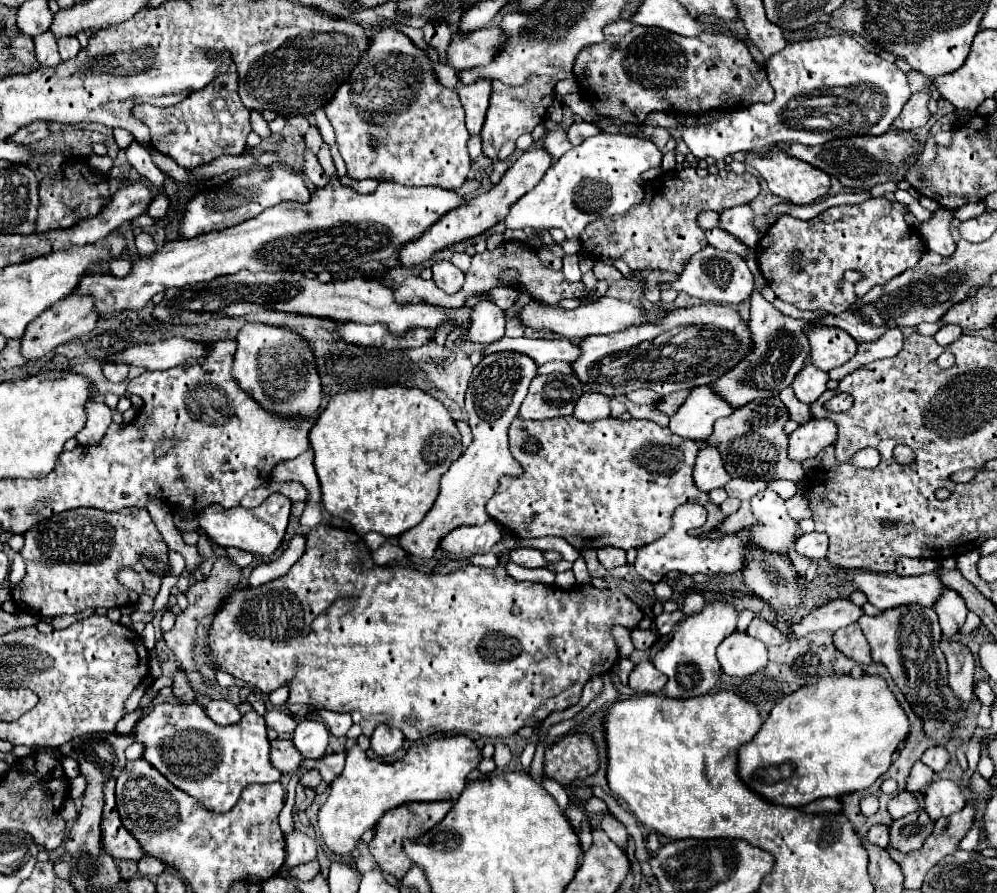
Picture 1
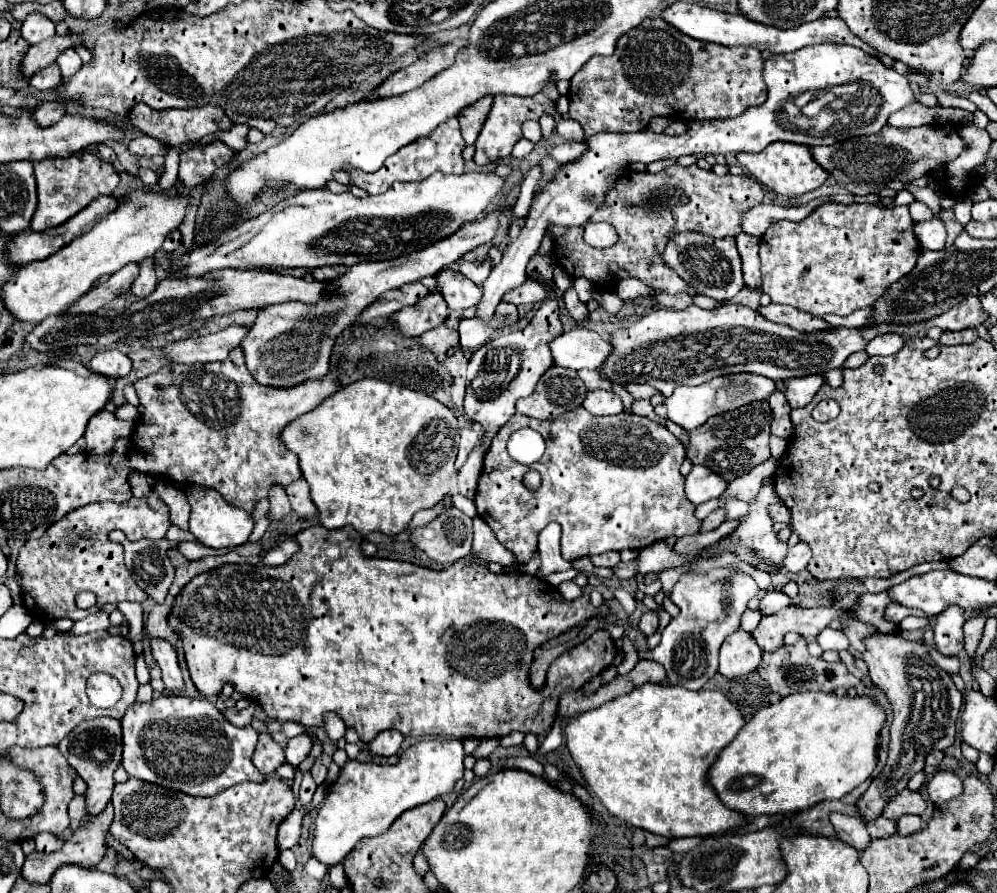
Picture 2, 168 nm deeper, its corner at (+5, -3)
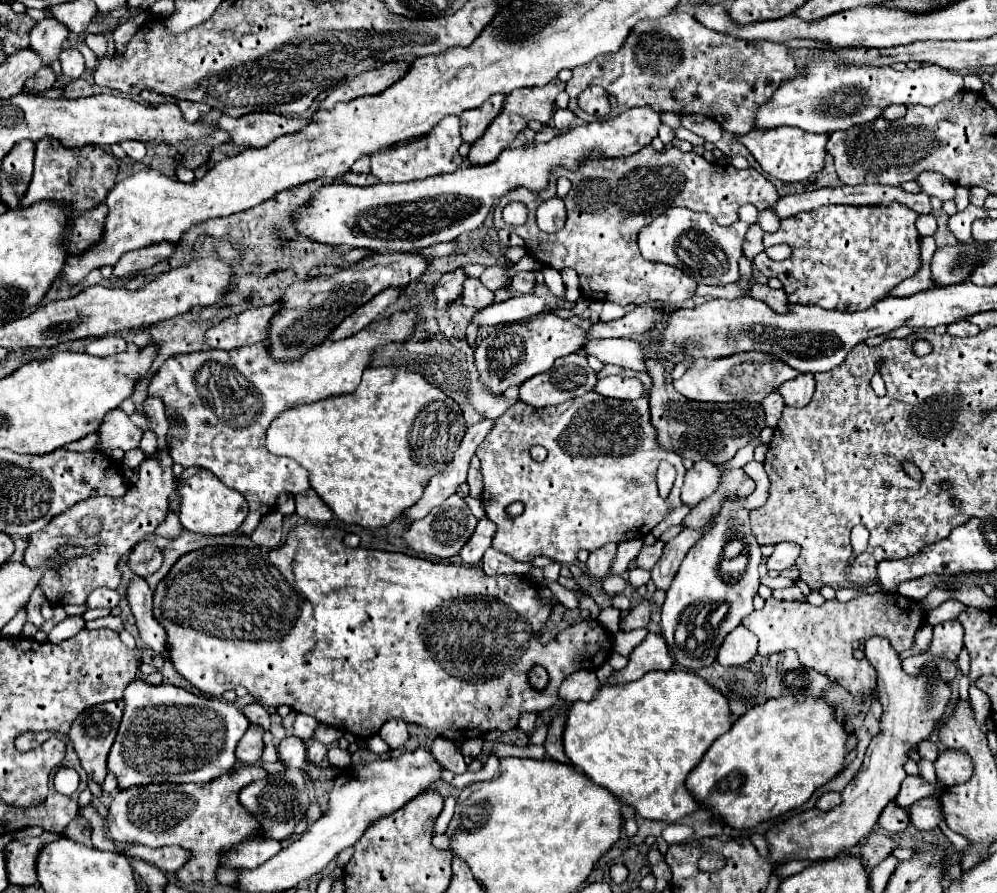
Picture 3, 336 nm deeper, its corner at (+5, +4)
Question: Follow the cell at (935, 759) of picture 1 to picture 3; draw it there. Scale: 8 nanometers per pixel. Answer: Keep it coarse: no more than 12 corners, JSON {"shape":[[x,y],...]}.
{"shape":[[933,741],[919,743],[919,755],[936,761],[938,749]]}

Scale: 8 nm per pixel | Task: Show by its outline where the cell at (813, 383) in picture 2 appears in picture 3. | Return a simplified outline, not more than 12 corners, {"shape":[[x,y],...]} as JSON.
{"shape":[[811,373],[785,381],[777,391],[787,407],[805,407],[815,393]]}

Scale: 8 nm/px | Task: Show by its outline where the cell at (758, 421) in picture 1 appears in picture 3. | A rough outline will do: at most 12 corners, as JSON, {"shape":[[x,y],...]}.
{"shape":[[647,361],[657,443],[727,463],[765,427],[759,403],[703,403]]}

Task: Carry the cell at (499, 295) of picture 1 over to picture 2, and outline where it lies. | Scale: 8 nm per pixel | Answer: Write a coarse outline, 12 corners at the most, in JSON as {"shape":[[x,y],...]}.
{"shape":[[525,280],[521,288],[513,288],[503,302],[531,306],[547,298],[543,284]]}

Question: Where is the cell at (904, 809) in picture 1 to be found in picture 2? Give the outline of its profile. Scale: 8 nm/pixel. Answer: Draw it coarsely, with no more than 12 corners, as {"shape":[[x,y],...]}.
{"shape":[[905,788],[887,802],[881,816],[899,820],[923,814],[923,796]]}

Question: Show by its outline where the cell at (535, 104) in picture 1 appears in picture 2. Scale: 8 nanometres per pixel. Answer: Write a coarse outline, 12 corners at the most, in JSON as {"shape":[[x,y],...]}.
{"shape":[[553,82],[529,98],[497,94],[475,164],[507,158],[525,120],[555,114]]}

